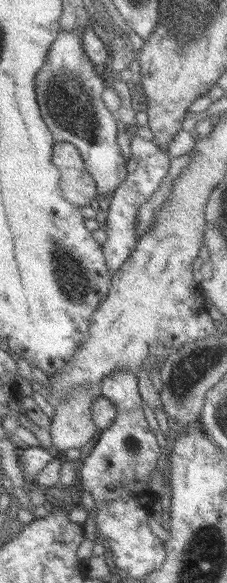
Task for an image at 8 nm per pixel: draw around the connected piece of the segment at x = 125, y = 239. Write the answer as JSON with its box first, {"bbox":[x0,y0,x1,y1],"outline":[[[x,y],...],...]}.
{"bbox":[101,134,170,275],"outline":[[[134,134],[134,137],[131,137],[130,148],[131,156],[126,161],[125,178],[111,194],[109,209],[105,214],[106,220],[102,226],[106,236],[101,245],[101,252],[105,258],[107,272],[111,275],[121,266],[121,263],[125,262],[137,242],[137,238],[135,238],[136,217],[140,207],[145,205],[155,190],[159,188],[159,184],[163,182],[163,178],[169,170],[170,159],[166,152],[158,148],[153,141],[143,140]]]}

